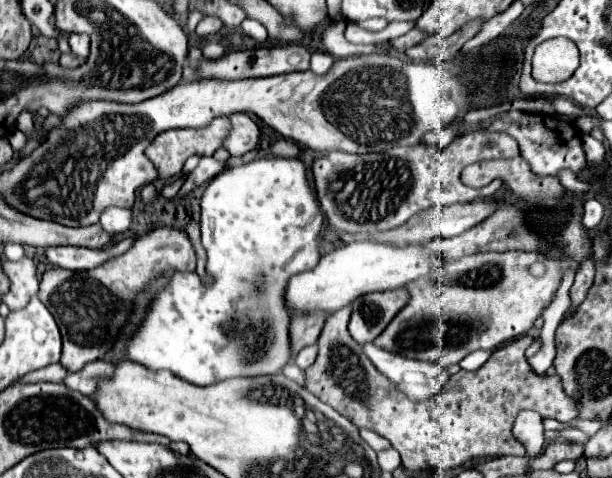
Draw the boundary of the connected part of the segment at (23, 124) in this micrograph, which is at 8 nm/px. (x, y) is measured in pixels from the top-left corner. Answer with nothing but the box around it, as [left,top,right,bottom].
[16,111,34,139]

